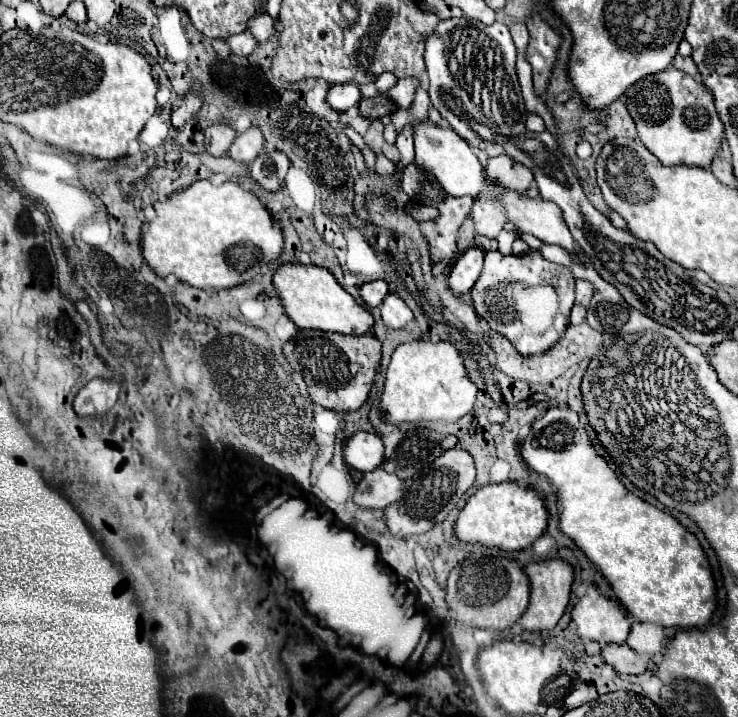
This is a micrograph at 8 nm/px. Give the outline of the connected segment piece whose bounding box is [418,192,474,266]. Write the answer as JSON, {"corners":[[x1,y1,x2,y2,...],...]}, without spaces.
{"corners":[[420,192,418,198,424,206,436,208,440,214,434,220,418,222,422,236,426,236,428,246,430,246,430,264,436,266,440,260,452,262,452,258,458,254,458,232,460,226,464,224,466,216,472,210,472,198,454,198,446,196,442,202,434,202,426,192]]}

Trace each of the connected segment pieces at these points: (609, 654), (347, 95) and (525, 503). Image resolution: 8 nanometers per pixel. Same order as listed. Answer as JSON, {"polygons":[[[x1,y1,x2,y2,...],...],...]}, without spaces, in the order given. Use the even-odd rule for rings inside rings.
{"polygons":[[[608,644,602,648,602,658,608,666,612,666,618,674,632,674,638,676,646,672,652,656,636,654,628,648,628,644]],[[334,84,328,90,326,102,336,112,346,112,348,108,356,106,360,102,360,90,354,84]],[[514,482,492,484,480,488,468,498,454,524,454,536,464,544,482,544,488,548,494,546,506,552,516,552,526,550,542,536,546,520,548,512,536,490,522,488]]]}

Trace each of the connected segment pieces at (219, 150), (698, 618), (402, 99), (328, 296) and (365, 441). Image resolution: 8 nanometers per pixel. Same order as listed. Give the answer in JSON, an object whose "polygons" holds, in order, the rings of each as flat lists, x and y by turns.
{"polygons":[[[214,124,206,130,206,152,210,152,214,158,226,156,234,138,236,138,236,132,230,126]],[[564,408,564,412,546,410,538,420,534,420,526,440,520,442,520,454,530,470,544,474,552,482,560,502,562,534,572,538,584,556,600,570,628,614,636,616,640,622,652,622,664,628,704,626,710,620,716,608,714,576,698,540,670,514,640,500,624,488,604,458,592,450,592,444,586,436,586,430,580,426,576,412,568,408]],[[402,78,394,88,384,92,384,96,398,108,398,110,408,110,414,100,414,90,418,86,418,78]],[[282,264,272,276,272,284,276,288,276,296,286,312,286,316,298,328,314,328,314,330,330,330,340,334,362,336,370,332,374,318,366,308,362,308,338,282,336,278,320,266,304,266,304,264]],[[358,432,348,438,342,454,350,468,364,474,368,470,376,470,384,462,384,444,378,434]]]}

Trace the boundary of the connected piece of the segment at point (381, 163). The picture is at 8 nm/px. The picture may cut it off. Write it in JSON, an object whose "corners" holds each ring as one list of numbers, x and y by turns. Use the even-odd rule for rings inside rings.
{"corners":[[377,154,377,162,375,171,385,179,388,179,391,174,395,171,396,167,394,163,389,161,384,155]]}

